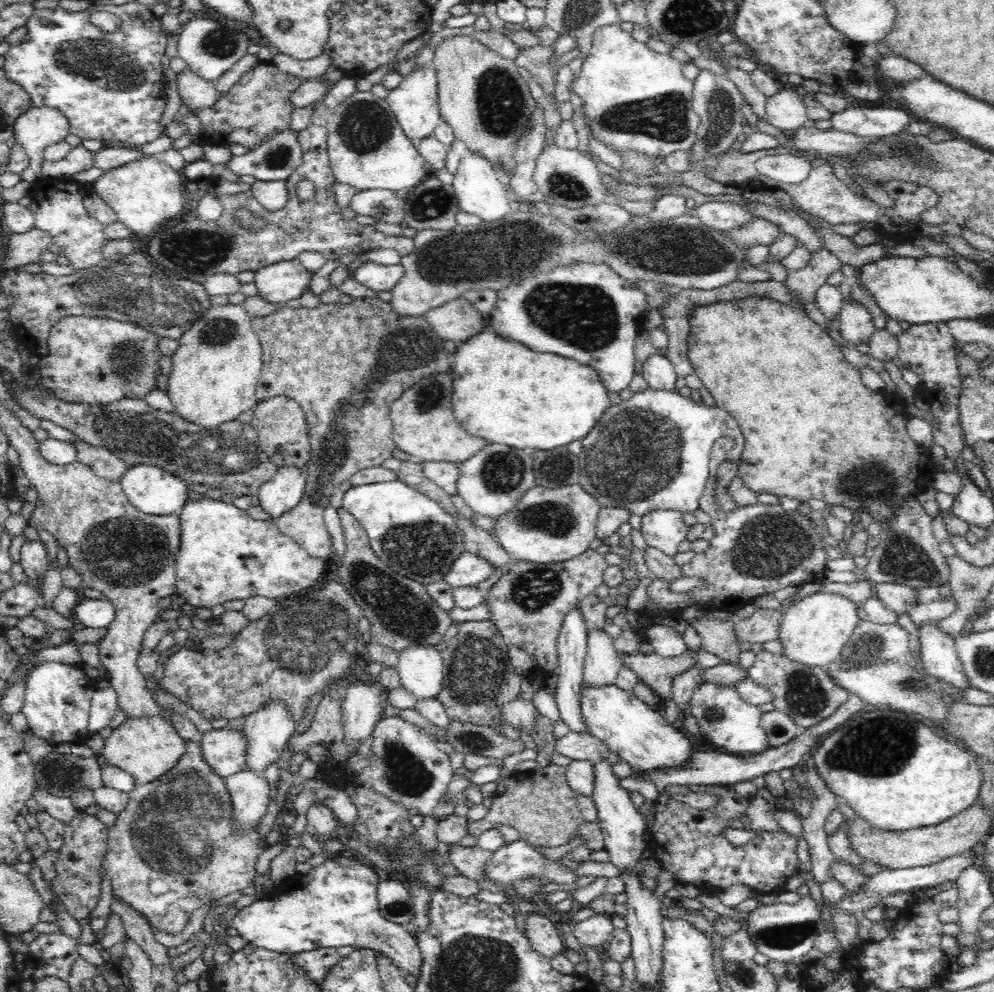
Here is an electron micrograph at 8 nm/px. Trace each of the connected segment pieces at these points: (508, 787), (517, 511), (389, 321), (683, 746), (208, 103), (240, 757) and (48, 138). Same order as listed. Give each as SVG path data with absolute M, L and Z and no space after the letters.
M551 763L544 768L522 774L511 774L497 781L496 795L481 820L469 822L468 833L480 836L497 824L514 827L520 839L534 846L562 846L578 836L578 827L585 822L577 805L577 792L570 788L566 778L566 766Z
M537 484L518 498L512 510L494 518L495 531L492 536L510 555L512 562L565 562L589 549L595 538L597 516L602 507L580 484L558 488L546 488Z
M377 297L352 299L348 304L320 302L316 308L290 308L281 304L267 316L252 318L251 329L262 346L263 365L255 393L258 402L274 395L286 395L298 402L306 415L312 447L312 458L304 470L304 496L298 506L276 518L276 524L310 557L328 560L332 546L323 512L331 505L329 496L358 470L380 466L392 458L396 443L393 441L393 422L389 415L391 404L422 377L440 371L449 372L448 352L424 315L399 316L390 303Z
M583 682L580 709L582 709L584 724L588 727L588 732L604 742L611 752L617 754L620 761L628 762L638 773L682 768L692 758L690 754L695 752L690 740L678 728L666 721L661 708L653 709L647 706L644 702L638 700L633 693L626 693L626 690L620 689L616 684L602 689L592 689L592 687L586 687Z
M190 68L177 76L181 101L190 111L204 111L212 109L219 100L215 83L204 81L192 73Z
M212 729L203 734L201 757L211 772L220 778L229 778L244 769L246 742L243 730Z
M32 107L14 124L18 145L26 150L29 164L20 175L22 180L35 183L41 177L41 164L48 146L61 142L70 134L70 123L60 111Z

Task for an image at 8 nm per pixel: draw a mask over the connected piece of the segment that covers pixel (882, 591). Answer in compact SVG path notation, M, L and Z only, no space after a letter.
M888 582L874 584L873 593L887 610L892 611L898 617L906 615L918 604L915 590L904 584Z

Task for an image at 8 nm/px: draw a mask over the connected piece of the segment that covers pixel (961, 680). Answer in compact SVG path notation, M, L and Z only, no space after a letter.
M938 622L927 623L920 630L921 660L925 671L939 682L946 683L958 691L969 688L962 662L956 653L954 638L938 629Z

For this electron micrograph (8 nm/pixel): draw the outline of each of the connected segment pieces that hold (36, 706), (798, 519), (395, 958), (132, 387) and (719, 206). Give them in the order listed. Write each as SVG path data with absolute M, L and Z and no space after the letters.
M48 661L35 666L26 680L26 694L21 708L29 730L52 746L84 742L89 733L89 714L95 690L95 682L84 673L82 665Z
M721 436L712 445L708 460L708 480L700 496L700 510L708 514L715 535L710 546L702 554L696 554L689 564L682 566L682 576L704 578L706 584L696 586L688 592L670 592L670 582L662 578L653 580L648 586L648 594L654 604L658 604L656 618L652 616L652 626L662 624L666 618L680 614L684 608L714 606L716 611L726 608L740 608L750 603L754 596L769 595L788 587L805 583L815 583L824 579L829 562L825 548L817 536L813 521L797 510L784 510L779 505L756 503L738 506L734 512L718 512L714 496L716 469L733 449L734 439Z
M338 856L336 860L326 860L322 866L312 867L312 870L308 874L300 874L298 872L294 873L293 876L288 877L281 883L273 885L272 892L266 898L259 898L252 902L249 906L243 907L238 911L233 911L230 913L228 919L230 920L232 926L234 926L239 935L245 938L250 944L257 946L258 948L273 950L278 953L286 954L298 954L305 953L316 950L318 948L324 949L338 949L340 946L353 946L356 949L370 949L376 953L381 953L383 956L389 958L394 965L396 965L404 974L413 974L414 976L419 975L419 970L421 968L421 953L419 952L419 946L415 940L414 934L410 933L405 925L401 925L382 917L380 910L378 908L378 900L376 900L376 886L378 886L380 878L378 874L370 868L370 866L364 866L360 864L358 860L352 860L352 858L346 858L346 856Z
M74 315L58 319L49 332L49 354L39 362L40 382L60 400L71 403L105 405L122 398L142 400L149 390L157 388L156 376L160 374L158 361L163 356L158 351L159 338L138 325L113 318Z
M706 202L696 209L696 217L708 228L725 231L754 219L744 207L734 202Z

